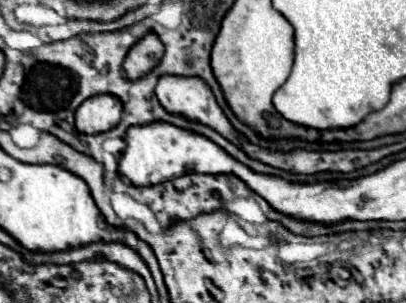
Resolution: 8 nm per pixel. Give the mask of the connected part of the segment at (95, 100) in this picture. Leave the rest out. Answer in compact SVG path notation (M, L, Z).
M99 94L87 98L75 112L75 128L81 134L101 134L115 128L121 120L123 106L115 96Z

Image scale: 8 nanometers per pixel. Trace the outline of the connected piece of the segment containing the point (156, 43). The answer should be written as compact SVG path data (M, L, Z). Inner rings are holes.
M147 34L143 40L139 40L127 54L123 62L123 72L127 80L139 80L147 76L153 66L157 66L163 58L163 44L155 34Z

